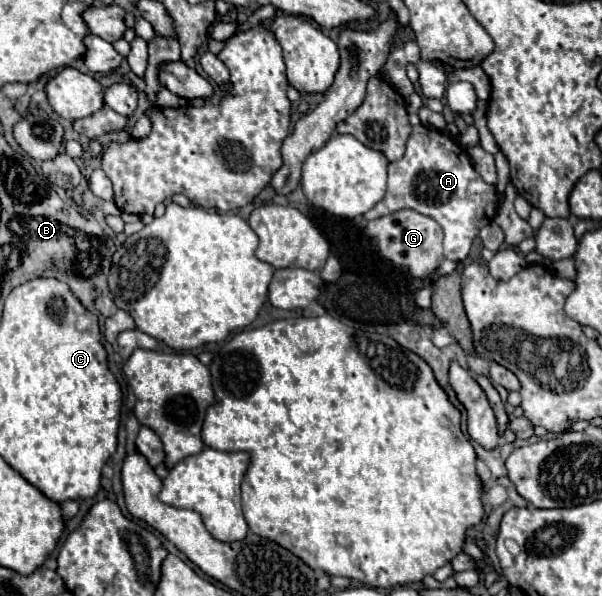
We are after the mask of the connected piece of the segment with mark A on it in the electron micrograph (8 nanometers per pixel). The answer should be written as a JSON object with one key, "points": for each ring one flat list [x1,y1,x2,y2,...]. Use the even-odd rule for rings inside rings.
{"points":[[416,125,408,137,404,157,388,165,388,189,384,199,362,217,372,221,400,209,416,209,418,213,432,217,444,229,444,257,450,261,464,261,472,241,478,237,480,229,490,223,498,209,498,191,474,171,468,153,454,143,450,135],[420,177,426,177,428,183,424,195,416,195,416,183]]}

